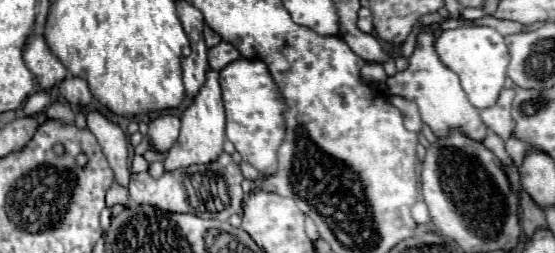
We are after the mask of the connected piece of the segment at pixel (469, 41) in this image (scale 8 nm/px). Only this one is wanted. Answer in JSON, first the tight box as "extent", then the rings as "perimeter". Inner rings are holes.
{"extent":[436,25,510,109],"perimeter":[[[476,25],[448,29],[436,39],[436,51],[442,63],[454,73],[458,73],[462,89],[476,109],[488,109],[496,105],[498,95],[506,85],[506,69],[510,63],[510,55],[508,55],[504,37],[496,29],[476,27]]]}

